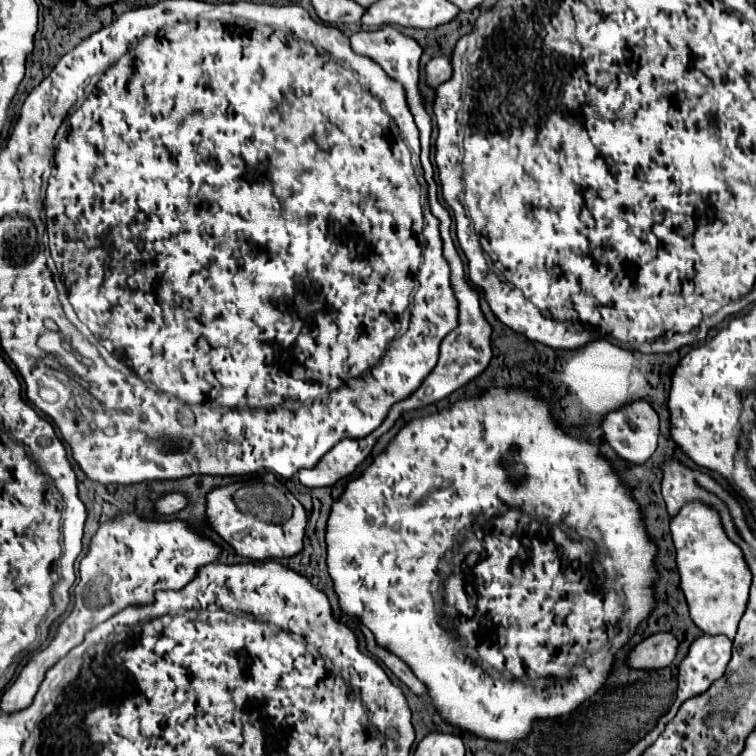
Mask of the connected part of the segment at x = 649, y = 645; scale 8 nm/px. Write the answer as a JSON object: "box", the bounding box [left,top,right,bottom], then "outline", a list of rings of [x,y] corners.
{"box":[629,632,679,670],"outline":[[[659,632],[645,638],[633,648],[633,652],[629,654],[629,664],[633,668],[643,668],[643,670],[667,668],[675,660],[677,648],[679,640],[671,632]]]}

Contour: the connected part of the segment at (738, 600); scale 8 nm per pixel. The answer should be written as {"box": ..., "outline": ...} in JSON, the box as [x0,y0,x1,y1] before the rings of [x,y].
{"box":[671,504,751,640],"outline":[[[687,504],[671,520],[671,534],[677,550],[681,590],[685,592],[691,620],[709,636],[727,636],[733,640],[751,586],[751,572],[741,548],[727,538],[717,512],[705,504]]]}

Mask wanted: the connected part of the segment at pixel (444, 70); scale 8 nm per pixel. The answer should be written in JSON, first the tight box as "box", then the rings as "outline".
{"box":[427,56,453,88],"outline":[[[435,56],[429,64],[427,64],[427,84],[431,88],[437,88],[439,84],[443,84],[445,80],[451,78],[453,74],[453,66],[451,66],[451,56]]]}

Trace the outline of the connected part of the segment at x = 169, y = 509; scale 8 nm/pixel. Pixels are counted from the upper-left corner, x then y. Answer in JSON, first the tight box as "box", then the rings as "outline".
{"box":[155,492,189,516],"outline":[[[175,492],[175,494],[165,494],[163,498],[157,500],[155,510],[157,510],[157,514],[161,514],[161,516],[171,516],[171,514],[183,510],[183,508],[187,506],[187,502],[189,502],[189,500],[187,500],[185,494],[179,494],[179,492]]]}

